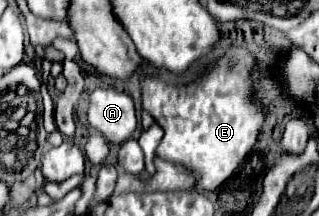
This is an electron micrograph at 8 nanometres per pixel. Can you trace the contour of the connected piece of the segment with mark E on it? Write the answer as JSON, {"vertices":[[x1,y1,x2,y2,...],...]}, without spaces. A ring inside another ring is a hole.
{"vertices":[[228,55,204,79,188,87,166,85,160,79,142,81,142,107,164,131,158,157,190,171,196,179,196,189,214,191,220,187,246,159,258,139,264,117,258,105,248,99,248,69,252,67,256,63,250,57,240,65,238,59,234,61]]}

